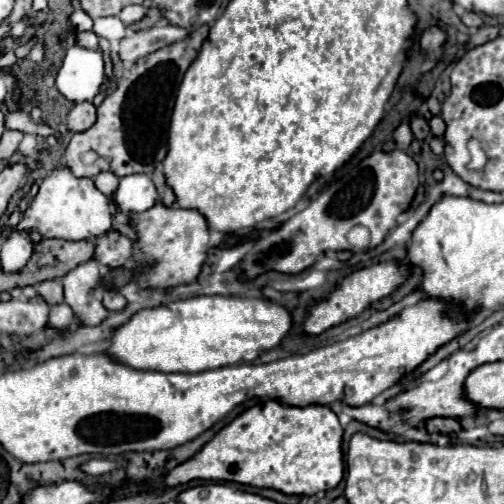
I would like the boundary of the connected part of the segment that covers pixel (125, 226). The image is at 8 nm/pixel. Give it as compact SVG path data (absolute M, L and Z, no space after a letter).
M118 213L118 215L114 217L112 229L118 231L118 233L122 233L122 235L126 235L130 241L136 241L136 239L138 239L136 229L134 229L134 225L132 225L132 221L130 221L130 217L128 217L126 213Z

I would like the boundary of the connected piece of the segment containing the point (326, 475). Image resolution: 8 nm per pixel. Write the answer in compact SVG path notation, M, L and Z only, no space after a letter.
M268 399L240 413L232 423L220 429L214 435L214 439L200 449L200 453L196 453L192 459L172 469L164 479L164 487L174 487L180 483L188 483L192 479L208 479L208 481L234 481L252 487L270 487L288 495L314 495L318 491L336 487L342 481L342 475L344 475L342 425L338 421L338 415L328 405L292 407L278 399Z

